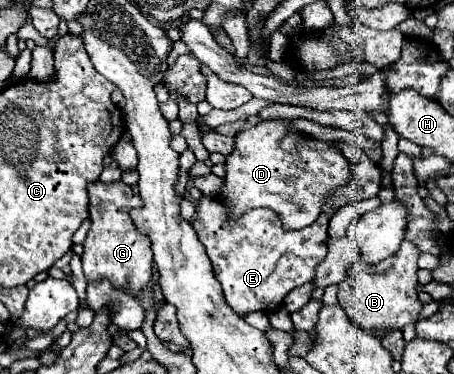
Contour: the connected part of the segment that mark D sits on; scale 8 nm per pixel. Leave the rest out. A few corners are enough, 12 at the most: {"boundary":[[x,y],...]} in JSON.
{"boundary":[[260,121],[226,157],[220,201],[238,217],[318,219],[350,179],[334,141]]}

